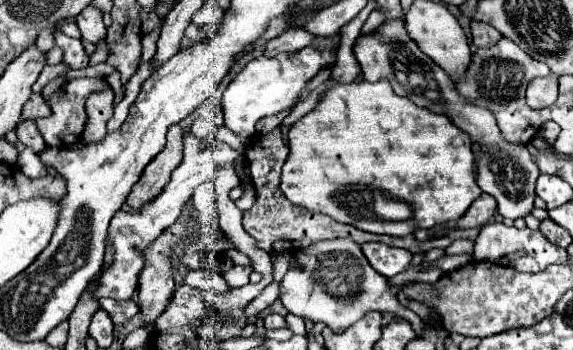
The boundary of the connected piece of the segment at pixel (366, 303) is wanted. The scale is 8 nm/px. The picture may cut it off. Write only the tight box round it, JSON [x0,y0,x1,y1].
[279,239,411,331]

